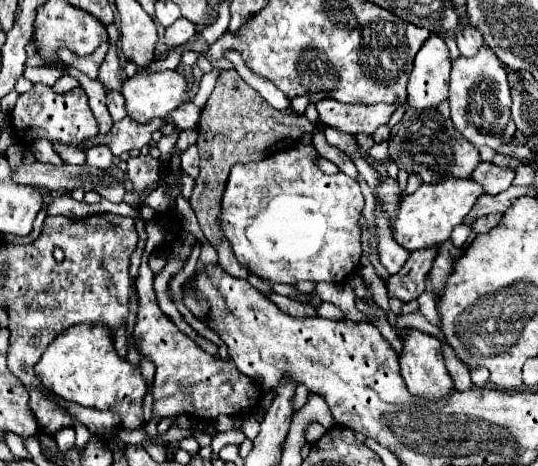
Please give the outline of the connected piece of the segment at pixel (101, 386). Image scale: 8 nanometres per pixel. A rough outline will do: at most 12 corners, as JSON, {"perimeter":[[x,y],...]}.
{"perimeter":[[82,323],[34,365],[64,401],[144,423],[146,381],[112,333]]}

